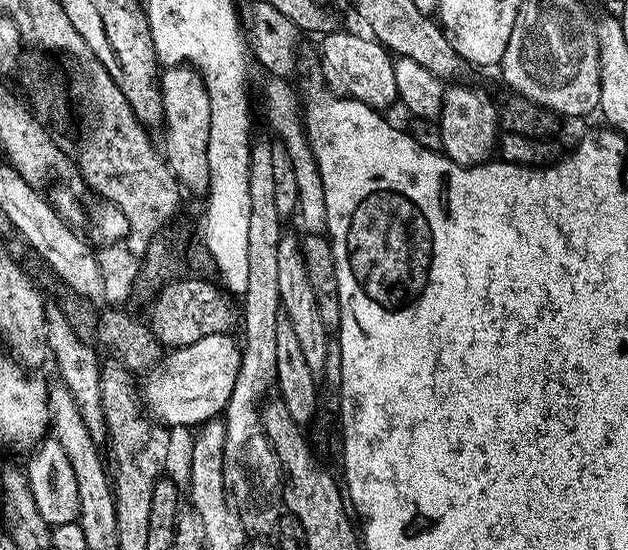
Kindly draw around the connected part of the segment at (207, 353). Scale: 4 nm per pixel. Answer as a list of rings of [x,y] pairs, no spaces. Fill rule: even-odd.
[[[228,333],[207,335],[199,339],[199,343],[168,352],[160,365],[148,370],[145,385],[143,381],[143,397],[147,405],[149,400],[150,407],[157,412],[155,417],[160,424],[166,427],[200,427],[224,414],[231,391],[235,391],[235,379],[241,366],[241,345],[235,338]]]

